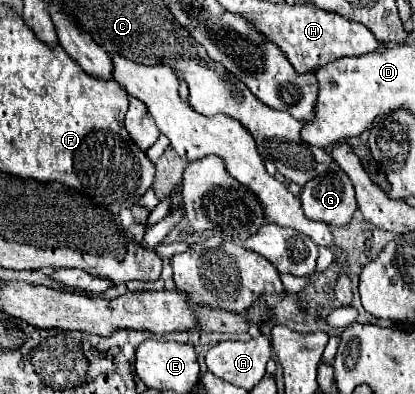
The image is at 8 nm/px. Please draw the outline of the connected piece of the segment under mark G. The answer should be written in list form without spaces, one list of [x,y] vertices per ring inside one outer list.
[[[343,169],[327,171],[307,181],[301,191],[303,211],[313,221],[347,225],[357,209],[353,185]]]

